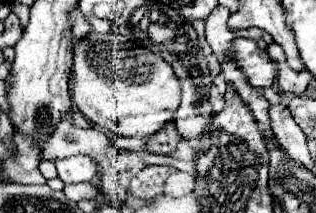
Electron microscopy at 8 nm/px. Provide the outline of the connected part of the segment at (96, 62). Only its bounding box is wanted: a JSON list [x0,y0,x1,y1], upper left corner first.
[73,32,181,138]

